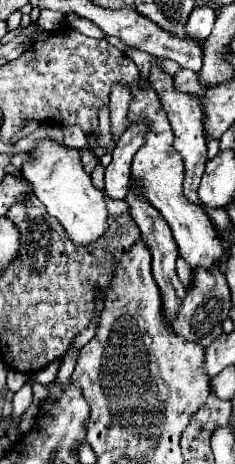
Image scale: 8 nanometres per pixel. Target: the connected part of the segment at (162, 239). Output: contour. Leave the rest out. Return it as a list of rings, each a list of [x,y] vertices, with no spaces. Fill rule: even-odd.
[[[129,186],[125,202],[129,204],[131,216],[133,216],[133,220],[137,222],[137,226],[139,226],[139,230],[141,230],[141,238],[143,238],[143,242],[149,246],[149,252],[151,252],[151,256],[153,256],[153,278],[155,278],[155,282],[157,282],[157,286],[159,286],[159,290],[161,290],[161,296],[163,296],[163,310],[165,310],[165,314],[167,314],[165,318],[171,322],[171,320],[175,318],[175,312],[179,310],[183,298],[185,298],[185,286],[181,284],[181,280],[179,280],[179,276],[177,276],[177,270],[175,270],[175,260],[177,260],[177,256],[179,256],[179,250],[177,250],[177,246],[175,246],[173,234],[171,234],[167,222],[159,216],[159,212],[157,212],[155,208],[151,208],[149,202],[143,202],[141,194],[139,194],[135,188]]]

